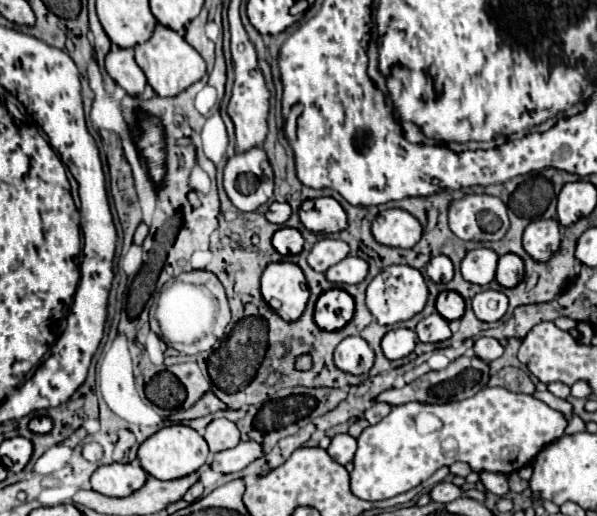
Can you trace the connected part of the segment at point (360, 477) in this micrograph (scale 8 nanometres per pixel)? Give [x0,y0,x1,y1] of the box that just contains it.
[350,388,568,500]

